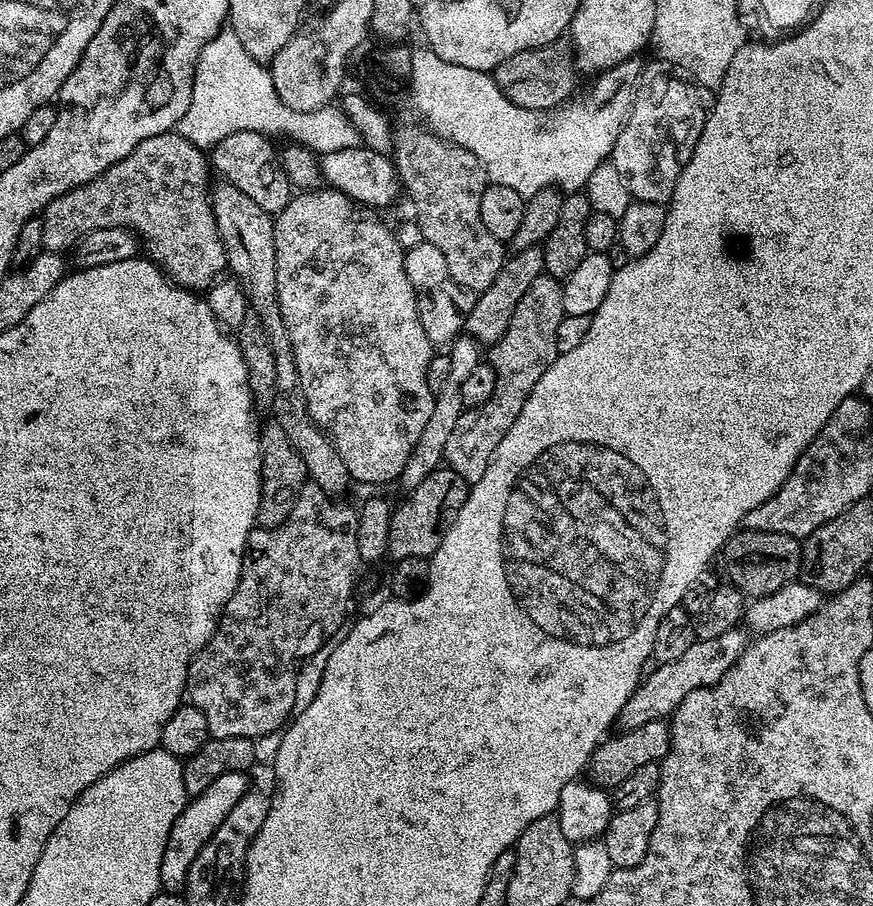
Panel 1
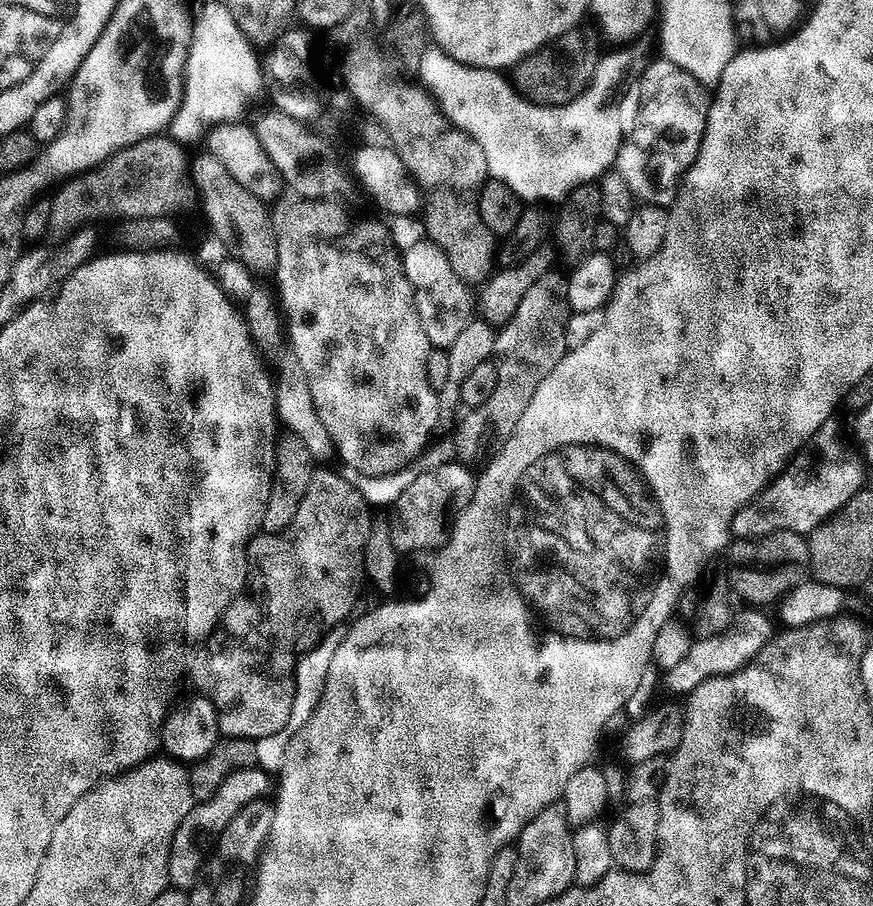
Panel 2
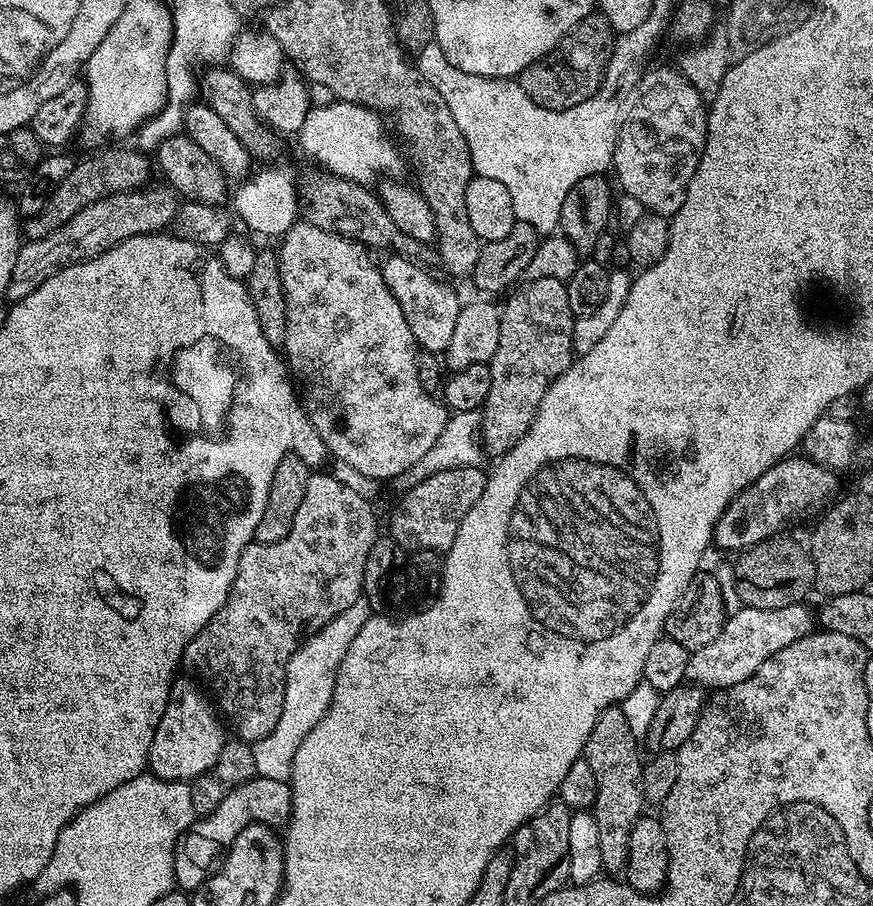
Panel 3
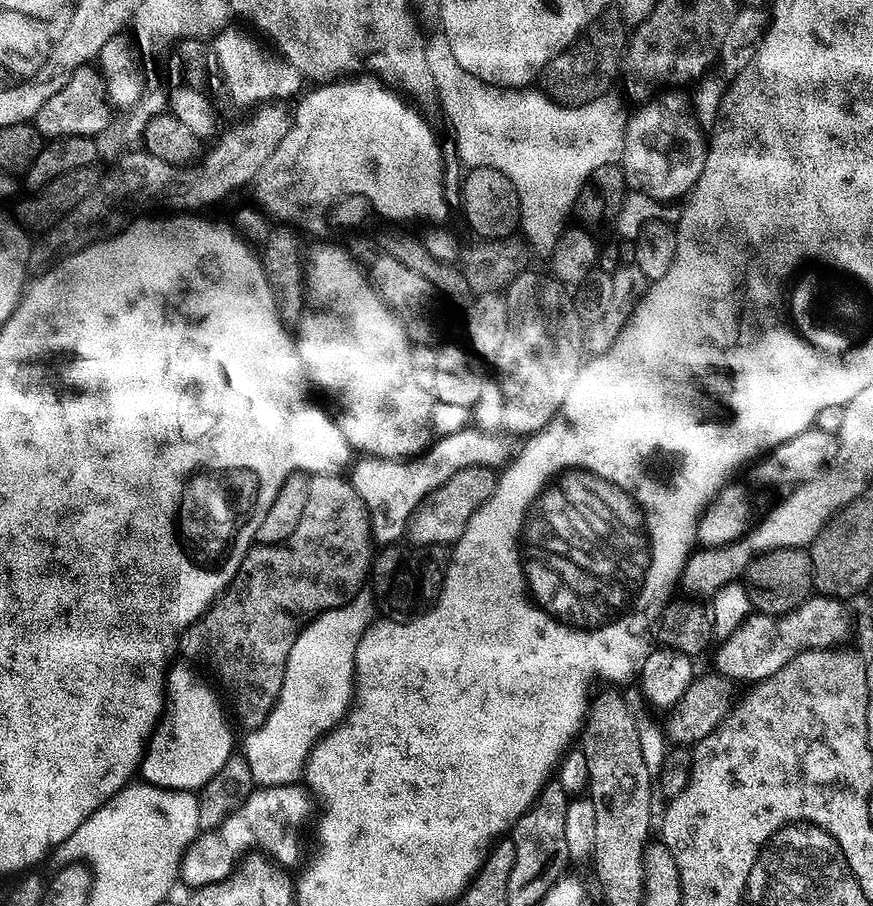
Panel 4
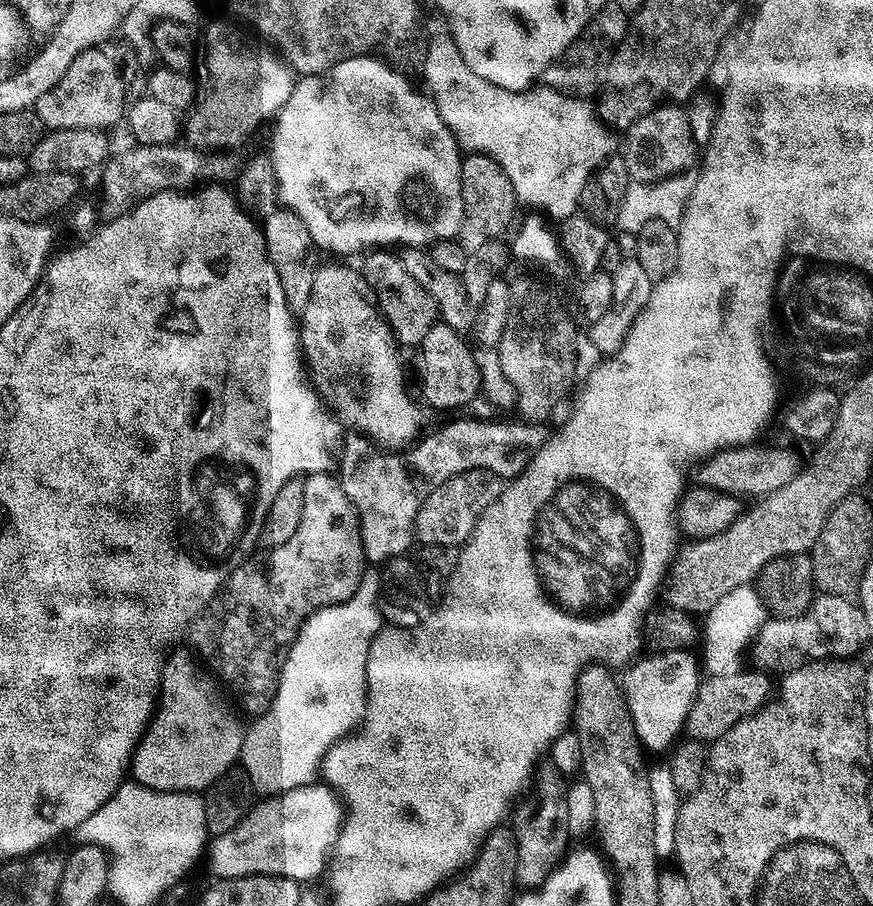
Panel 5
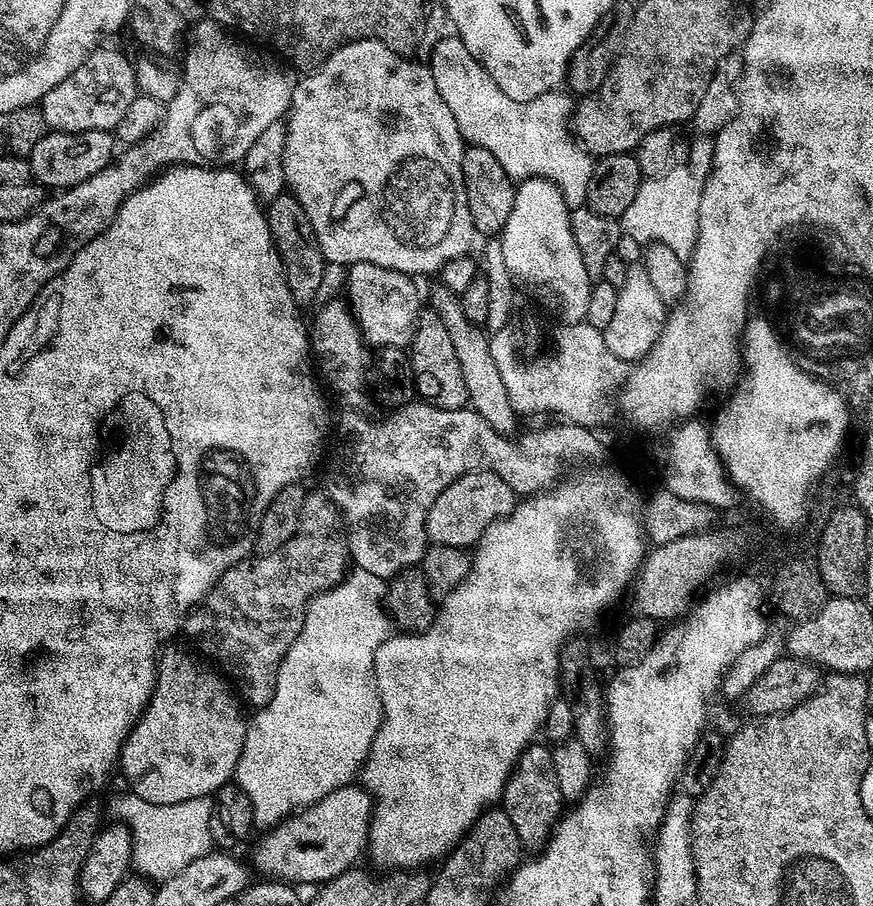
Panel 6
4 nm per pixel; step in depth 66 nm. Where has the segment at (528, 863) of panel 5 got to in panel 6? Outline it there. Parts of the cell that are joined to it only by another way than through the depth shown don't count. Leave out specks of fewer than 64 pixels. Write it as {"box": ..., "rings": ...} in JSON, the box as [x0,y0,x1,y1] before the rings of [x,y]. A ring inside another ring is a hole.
{"box":[502,742,565,850],"rings":[[[544,742],[529,744],[508,777],[502,797],[503,811],[514,822],[514,830],[518,830],[518,838],[525,849],[540,850],[547,845],[565,804],[562,790],[558,786],[558,774],[554,774],[552,748]]]}

